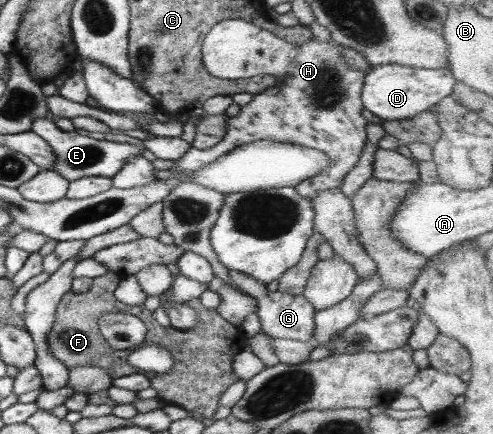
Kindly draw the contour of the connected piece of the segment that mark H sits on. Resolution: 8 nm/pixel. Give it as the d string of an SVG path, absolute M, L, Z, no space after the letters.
M241 18L217 22L202 43L202 62L211 75L222 80L270 75L278 82L272 88L256 93L249 105L241 106L237 116L227 116L228 127L217 145L202 150L190 147L171 170L197 171L239 145L271 140L304 145L328 155L328 168L294 186L301 197L312 201L318 191L340 187L345 175L359 163L361 151L368 142L368 121L361 114L366 73L353 69L340 49L342 47L337 43L319 41L315 35L301 45L291 45L268 29Z

